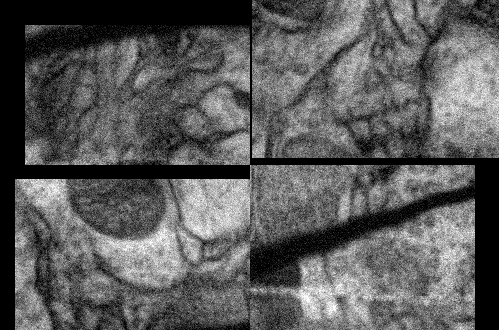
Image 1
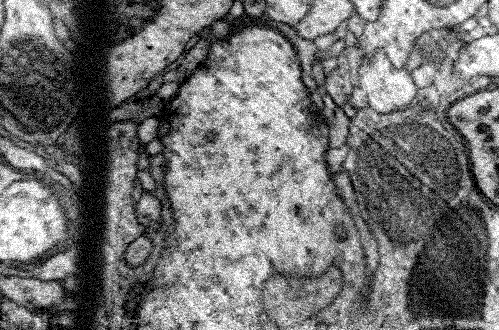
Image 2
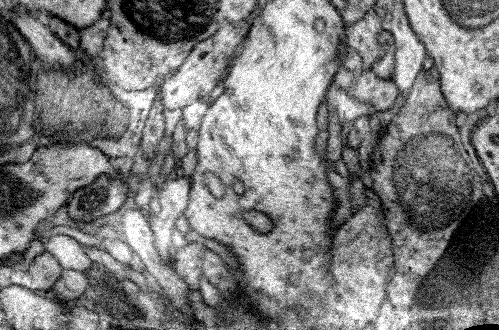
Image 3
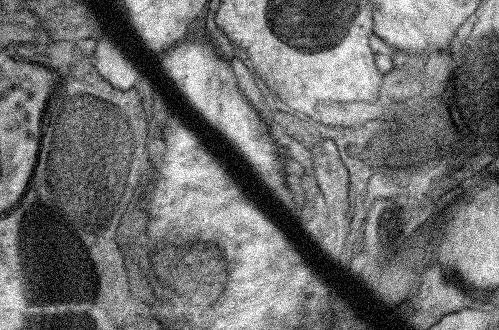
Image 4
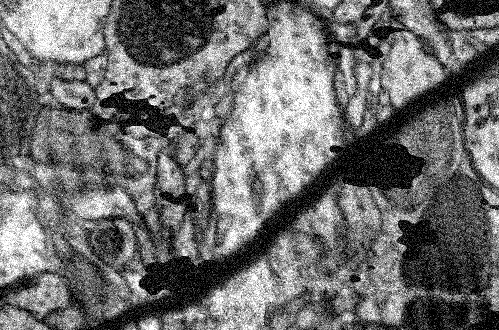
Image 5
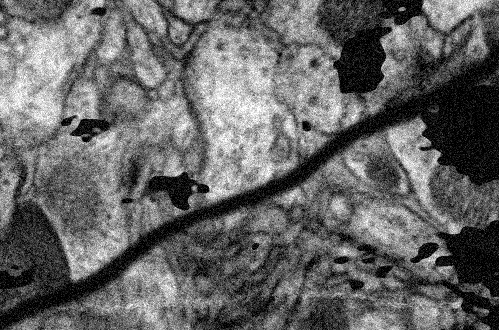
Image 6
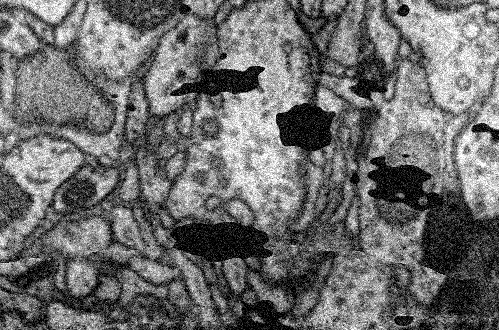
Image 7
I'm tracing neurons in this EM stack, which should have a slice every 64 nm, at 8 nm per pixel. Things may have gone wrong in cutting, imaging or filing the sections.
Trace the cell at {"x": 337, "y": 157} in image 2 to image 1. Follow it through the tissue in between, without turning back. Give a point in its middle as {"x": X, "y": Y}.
{"x": 378, "y": 190}

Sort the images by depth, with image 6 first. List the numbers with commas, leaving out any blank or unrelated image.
6, 7, 3, 1, 5, 4, 2

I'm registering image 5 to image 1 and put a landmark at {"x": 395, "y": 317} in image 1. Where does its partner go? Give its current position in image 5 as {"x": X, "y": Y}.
{"x": 304, "y": 304}

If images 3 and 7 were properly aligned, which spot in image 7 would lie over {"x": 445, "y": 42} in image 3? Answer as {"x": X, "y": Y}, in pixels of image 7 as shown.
{"x": 423, "y": 31}

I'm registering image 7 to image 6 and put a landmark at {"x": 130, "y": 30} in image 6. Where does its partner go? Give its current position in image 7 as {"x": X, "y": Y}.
{"x": 360, "y": 4}

